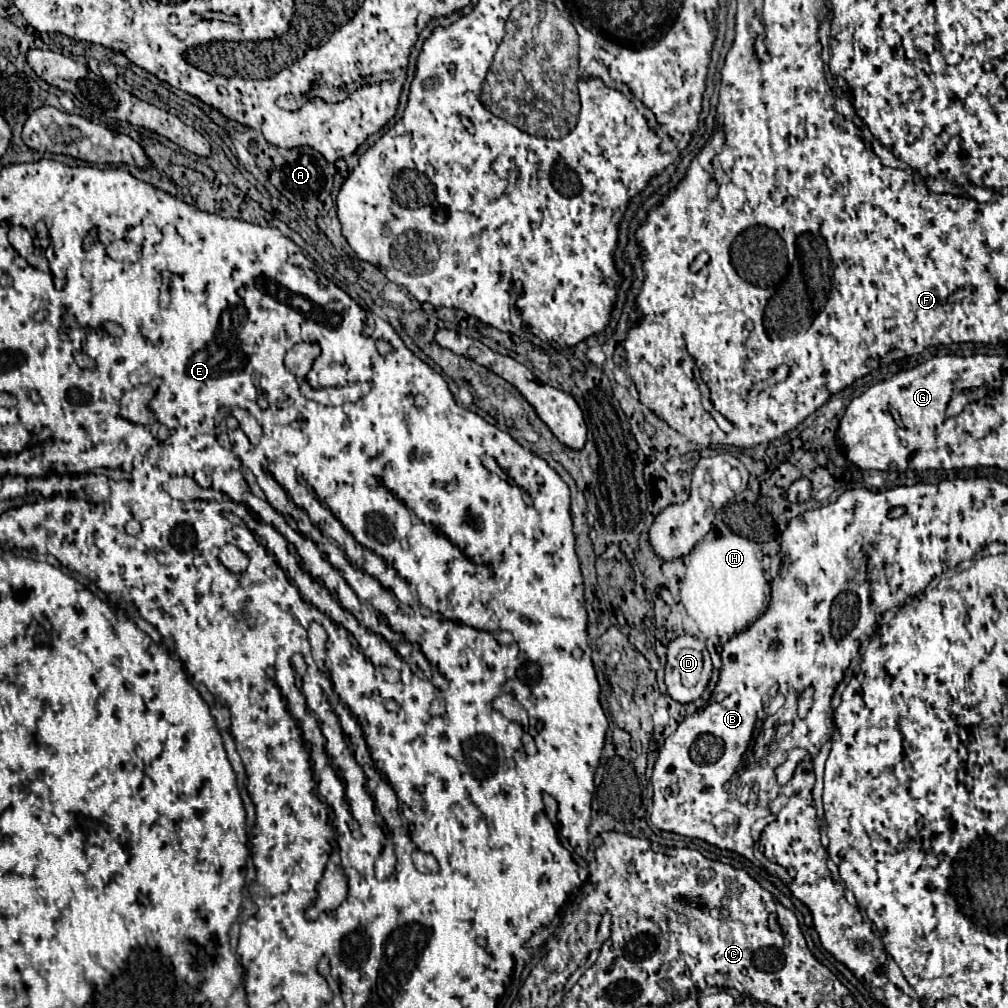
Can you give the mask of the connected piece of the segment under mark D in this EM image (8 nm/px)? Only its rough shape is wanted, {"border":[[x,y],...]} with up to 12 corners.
{"border":[[690,635],[668,645],[666,687],[696,701],[712,675],[708,649]]}

